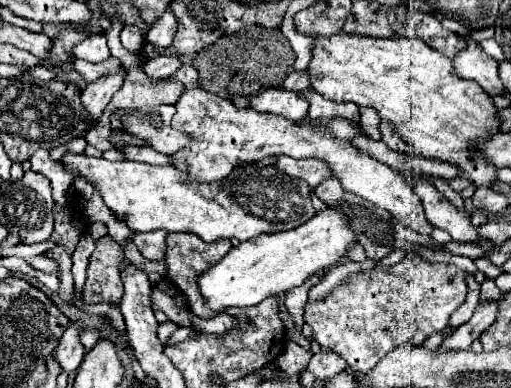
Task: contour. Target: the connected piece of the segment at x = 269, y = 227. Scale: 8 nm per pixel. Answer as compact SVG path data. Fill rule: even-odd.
M66 153L60 163L74 179L90 183L100 193L104 203L116 215L126 219L132 231L190 231L208 243L222 237L248 241L254 235L294 229L316 213L310 203L308 183L284 175L274 165L246 165L248 171L244 171L234 185L228 183L226 187L220 183L190 181L188 175L176 167L158 167L126 159L114 163L104 157L88 157L86 153Z

